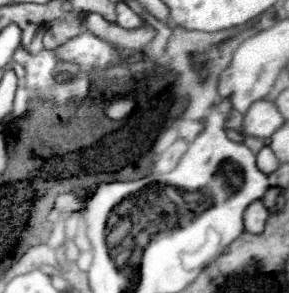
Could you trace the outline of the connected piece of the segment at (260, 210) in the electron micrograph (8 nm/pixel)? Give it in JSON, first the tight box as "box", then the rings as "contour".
{"box":[243,200,269,234],"contour":[[[255,200],[251,206],[247,206],[243,222],[245,222],[245,230],[251,234],[261,234],[265,228],[265,222],[269,218],[269,212],[265,210],[265,206],[261,204],[261,200]]]}

